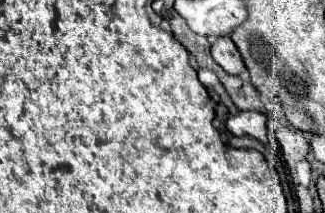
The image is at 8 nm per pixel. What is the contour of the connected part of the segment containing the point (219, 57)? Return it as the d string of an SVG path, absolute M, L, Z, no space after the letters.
M226 35L226 37L218 37L214 43L212 43L212 49L210 49L214 61L230 75L242 75L246 71L244 67L244 61L242 61L242 55L238 53L234 41Z

